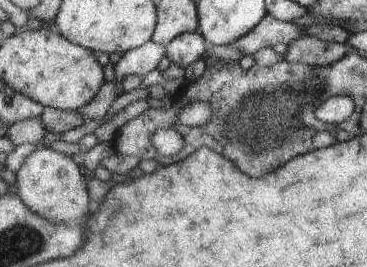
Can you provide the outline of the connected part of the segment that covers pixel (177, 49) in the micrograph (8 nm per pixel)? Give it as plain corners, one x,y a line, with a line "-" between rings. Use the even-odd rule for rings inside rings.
185,32
166,47
166,55
171,62
185,69
201,58
209,47
207,38
201,32

